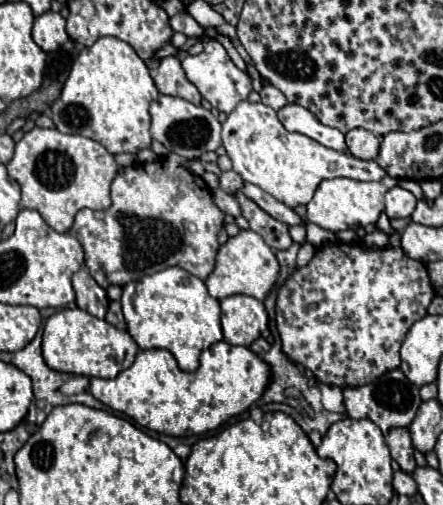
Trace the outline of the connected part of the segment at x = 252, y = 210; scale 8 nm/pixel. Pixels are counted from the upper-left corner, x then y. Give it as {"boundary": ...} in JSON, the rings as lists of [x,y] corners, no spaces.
{"boundary":[[[242,192],[236,194],[236,200],[242,206],[242,216],[248,220],[250,230],[254,230],[256,234],[260,234],[264,238],[264,242],[274,248],[274,250],[286,250],[292,244],[292,238],[288,234],[288,226],[278,222],[276,218],[272,218],[270,214],[266,214],[256,202],[248,200]]]}

